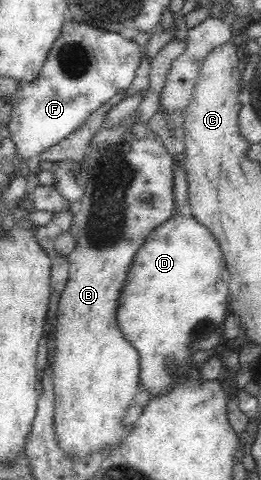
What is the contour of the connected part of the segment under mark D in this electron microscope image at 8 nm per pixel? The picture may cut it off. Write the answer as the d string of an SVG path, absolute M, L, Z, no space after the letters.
M175 212L146 234L130 262L126 282L118 294L116 322L126 341L138 351L139 387L145 388L152 399L169 393L174 385L198 373L200 365L193 360L198 348L192 346L222 329L228 314L229 276L216 238L194 217Z

